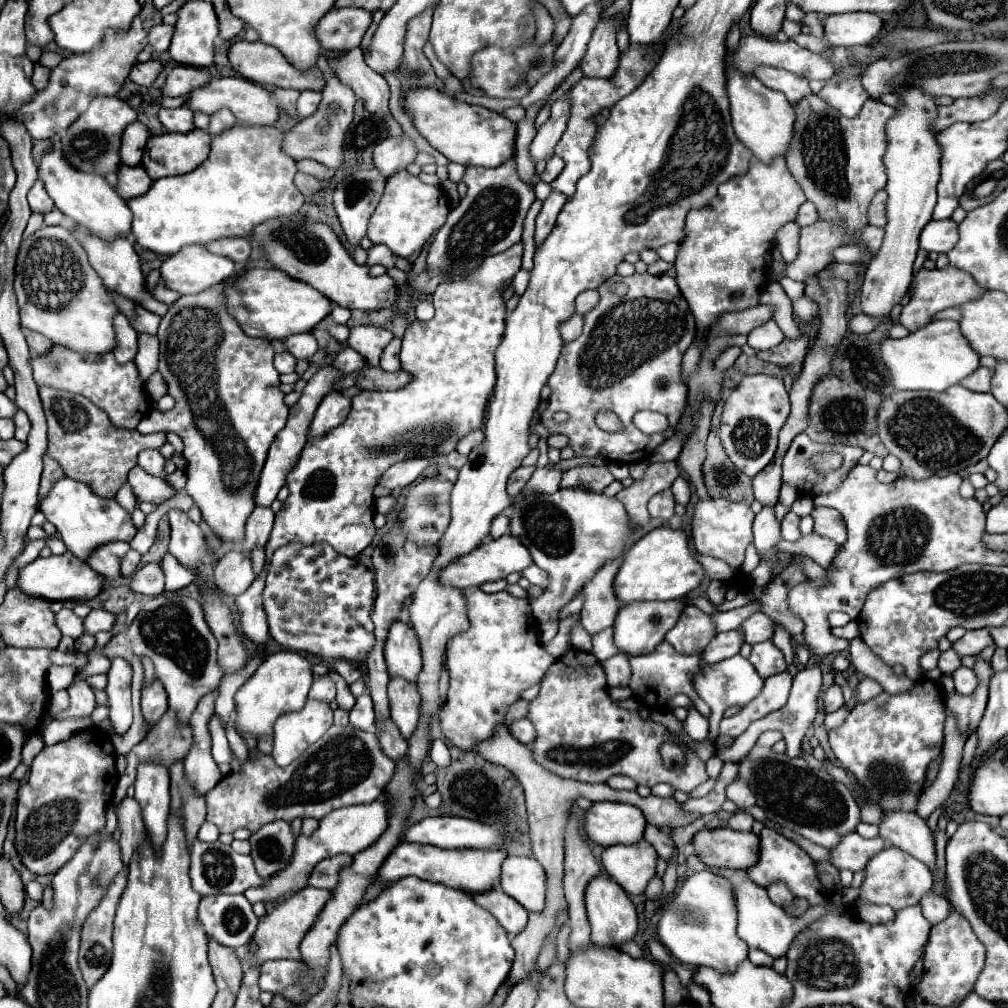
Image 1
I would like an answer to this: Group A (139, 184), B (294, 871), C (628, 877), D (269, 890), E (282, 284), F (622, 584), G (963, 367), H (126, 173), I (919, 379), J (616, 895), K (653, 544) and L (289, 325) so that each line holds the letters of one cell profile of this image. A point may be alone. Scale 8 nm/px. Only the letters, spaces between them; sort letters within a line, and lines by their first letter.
A H
B D
C
E L
F K
G I
J

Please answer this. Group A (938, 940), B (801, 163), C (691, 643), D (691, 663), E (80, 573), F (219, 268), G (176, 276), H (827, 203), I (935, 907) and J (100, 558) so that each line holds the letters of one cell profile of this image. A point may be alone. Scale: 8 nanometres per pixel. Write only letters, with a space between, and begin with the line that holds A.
A
B H
C
D
E
F G
I
J

